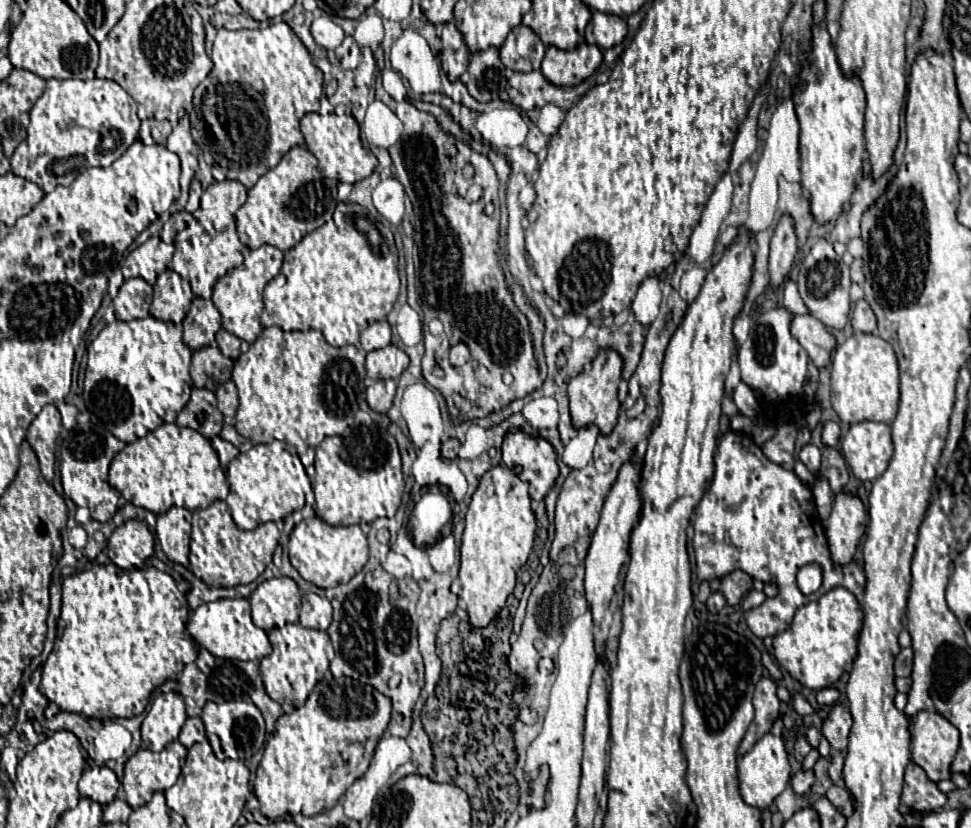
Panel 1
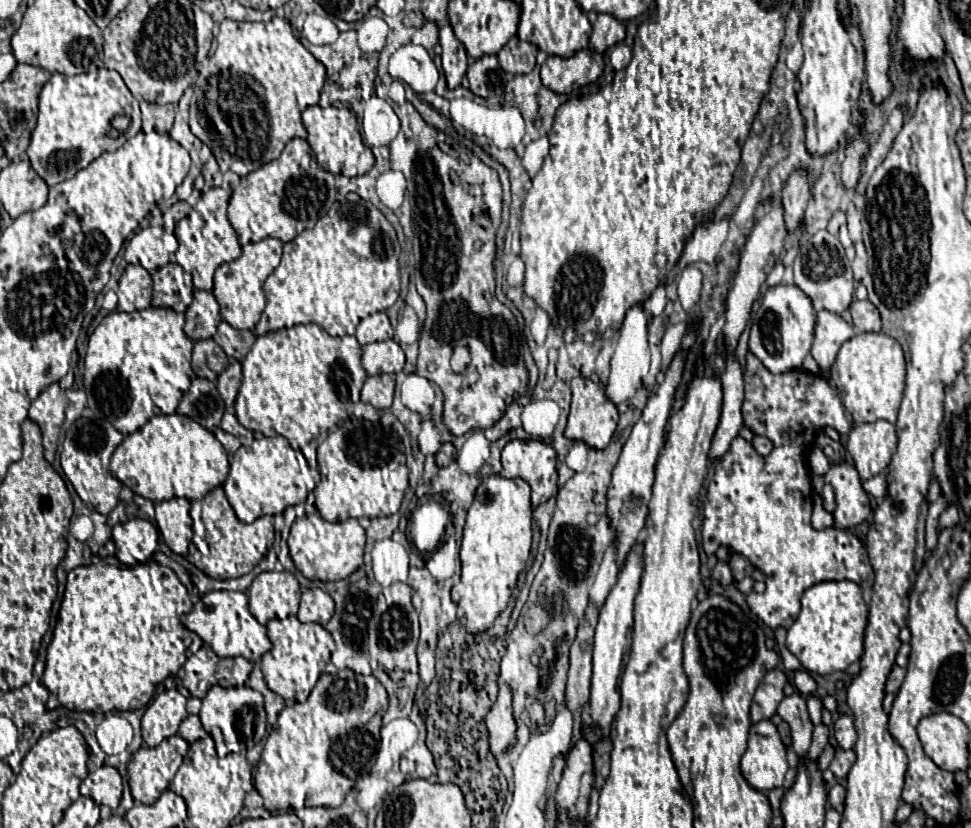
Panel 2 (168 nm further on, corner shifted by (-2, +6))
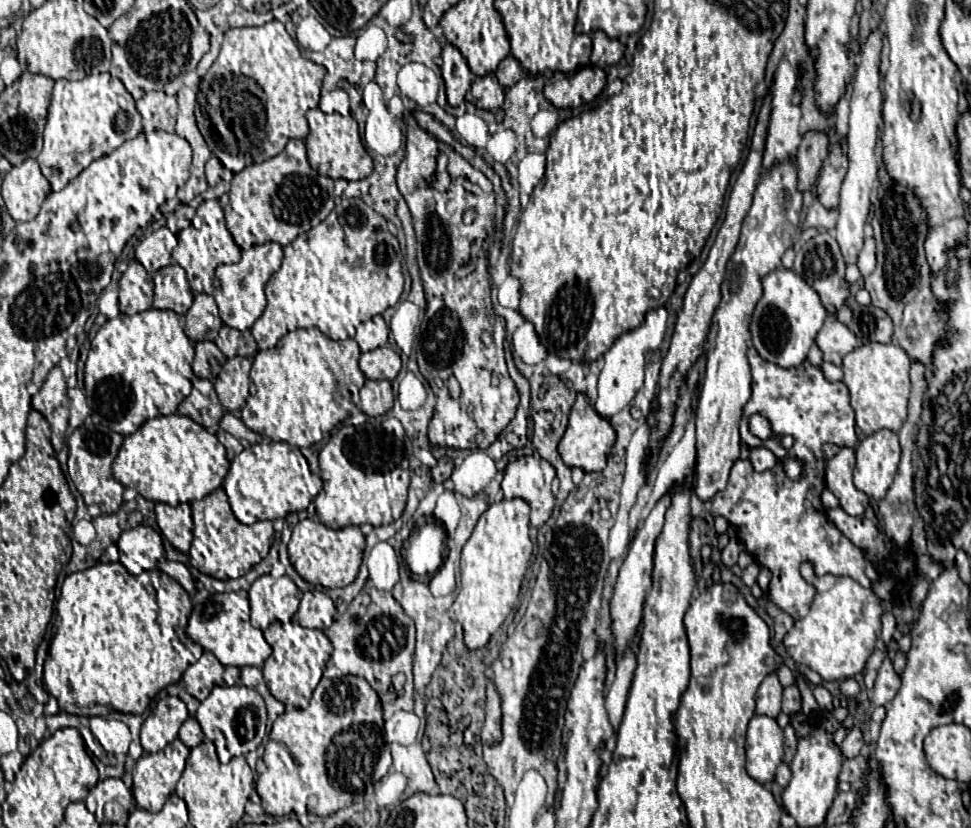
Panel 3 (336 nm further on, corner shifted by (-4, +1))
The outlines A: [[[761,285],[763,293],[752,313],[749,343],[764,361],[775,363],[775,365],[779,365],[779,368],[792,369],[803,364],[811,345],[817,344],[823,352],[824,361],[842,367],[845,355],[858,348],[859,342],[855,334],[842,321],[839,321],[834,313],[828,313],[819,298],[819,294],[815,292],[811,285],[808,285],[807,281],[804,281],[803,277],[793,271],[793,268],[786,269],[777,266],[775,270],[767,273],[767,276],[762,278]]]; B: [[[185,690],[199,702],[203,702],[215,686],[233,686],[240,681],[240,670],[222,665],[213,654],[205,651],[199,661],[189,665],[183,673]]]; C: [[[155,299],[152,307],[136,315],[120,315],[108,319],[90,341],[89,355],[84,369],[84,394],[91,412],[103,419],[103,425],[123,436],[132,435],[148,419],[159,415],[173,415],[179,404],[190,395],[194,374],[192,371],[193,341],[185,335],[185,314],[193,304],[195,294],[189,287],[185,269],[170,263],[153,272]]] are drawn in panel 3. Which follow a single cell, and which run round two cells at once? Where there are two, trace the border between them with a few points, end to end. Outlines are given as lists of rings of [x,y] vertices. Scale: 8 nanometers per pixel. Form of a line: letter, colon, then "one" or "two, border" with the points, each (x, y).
A: two, border (828, 313), (816, 334), (816, 343)
B: one
C: two, border (154, 308), (169, 309), (184, 315)

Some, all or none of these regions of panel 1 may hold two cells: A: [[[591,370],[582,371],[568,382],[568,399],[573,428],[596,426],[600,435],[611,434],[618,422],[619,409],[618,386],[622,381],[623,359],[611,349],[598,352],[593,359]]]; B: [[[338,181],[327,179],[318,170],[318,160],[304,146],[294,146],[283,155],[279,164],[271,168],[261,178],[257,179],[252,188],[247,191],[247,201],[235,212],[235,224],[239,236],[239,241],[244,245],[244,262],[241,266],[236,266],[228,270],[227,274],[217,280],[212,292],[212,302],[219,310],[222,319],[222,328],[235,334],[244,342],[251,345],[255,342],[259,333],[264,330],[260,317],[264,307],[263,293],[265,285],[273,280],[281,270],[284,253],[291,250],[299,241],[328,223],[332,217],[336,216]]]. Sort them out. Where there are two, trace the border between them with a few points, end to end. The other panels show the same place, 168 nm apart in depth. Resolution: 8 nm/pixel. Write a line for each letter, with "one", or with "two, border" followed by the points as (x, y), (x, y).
A: one
B: two, border (245, 248), (256, 248), (264, 244), (270, 244), (277, 247), (283, 253)

